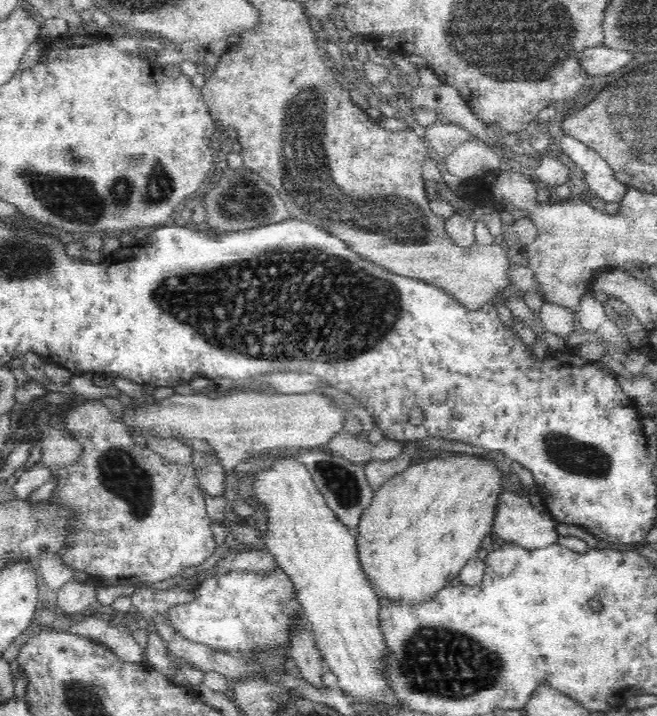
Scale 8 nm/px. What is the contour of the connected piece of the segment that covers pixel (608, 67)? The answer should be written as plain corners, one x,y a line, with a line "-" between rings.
590,47
578,54
578,63
584,74
590,78
594,76
608,76
630,64
634,54
628,51
619,51
606,47

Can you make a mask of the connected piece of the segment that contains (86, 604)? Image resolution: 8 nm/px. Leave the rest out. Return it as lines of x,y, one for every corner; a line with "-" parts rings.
75,580
68,581
62,588
58,588
55,606
57,612
62,614
76,614
83,612
90,607
96,607
98,585
89,581
87,583
78,583

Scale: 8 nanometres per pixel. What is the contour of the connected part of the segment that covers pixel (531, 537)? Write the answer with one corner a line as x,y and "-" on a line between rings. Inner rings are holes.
504,491
497,506
492,533
495,533
502,540
522,545
522,548
537,549
557,542
560,535
557,524
558,522
548,510
545,513
538,512
526,494

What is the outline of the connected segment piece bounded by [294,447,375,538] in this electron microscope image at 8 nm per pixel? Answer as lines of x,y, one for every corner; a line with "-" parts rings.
299,447
295,450
294,455
300,457
301,462
309,468
313,481
326,499
326,504
336,513
338,519
348,527
348,531
357,538
362,513
369,507
375,495
375,491
366,478
364,467
343,456
326,452
320,447
310,449

